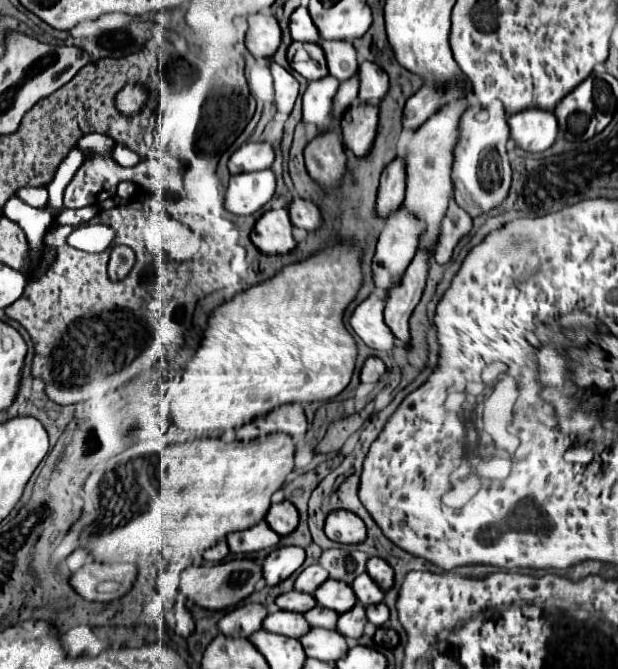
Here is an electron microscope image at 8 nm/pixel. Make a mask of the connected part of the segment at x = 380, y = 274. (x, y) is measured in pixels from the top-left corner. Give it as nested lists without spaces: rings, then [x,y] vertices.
[[[404,205],[398,207],[390,219],[386,219],[386,227],[378,239],[372,265],[376,287],[388,291],[400,281],[402,273],[416,255],[420,233],[422,223],[418,223],[418,219],[414,219],[414,215],[410,215]]]

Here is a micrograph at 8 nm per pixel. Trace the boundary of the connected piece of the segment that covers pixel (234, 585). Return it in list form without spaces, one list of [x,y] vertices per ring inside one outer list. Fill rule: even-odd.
[[[232,559],[212,567],[188,567],[180,575],[180,587],[188,587],[188,599],[204,609],[228,609],[244,601],[262,577],[262,565],[252,559]]]

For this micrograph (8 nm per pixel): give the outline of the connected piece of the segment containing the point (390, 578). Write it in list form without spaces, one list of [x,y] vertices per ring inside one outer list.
[[[370,557],[366,567],[368,567],[368,575],[382,587],[382,591],[388,591],[394,585],[394,569],[380,557]]]

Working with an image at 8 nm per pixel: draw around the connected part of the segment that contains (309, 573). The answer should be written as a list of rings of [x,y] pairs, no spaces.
[[[310,565],[298,575],[298,579],[294,583],[294,589],[314,593],[326,579],[328,579],[328,571],[322,565]]]

